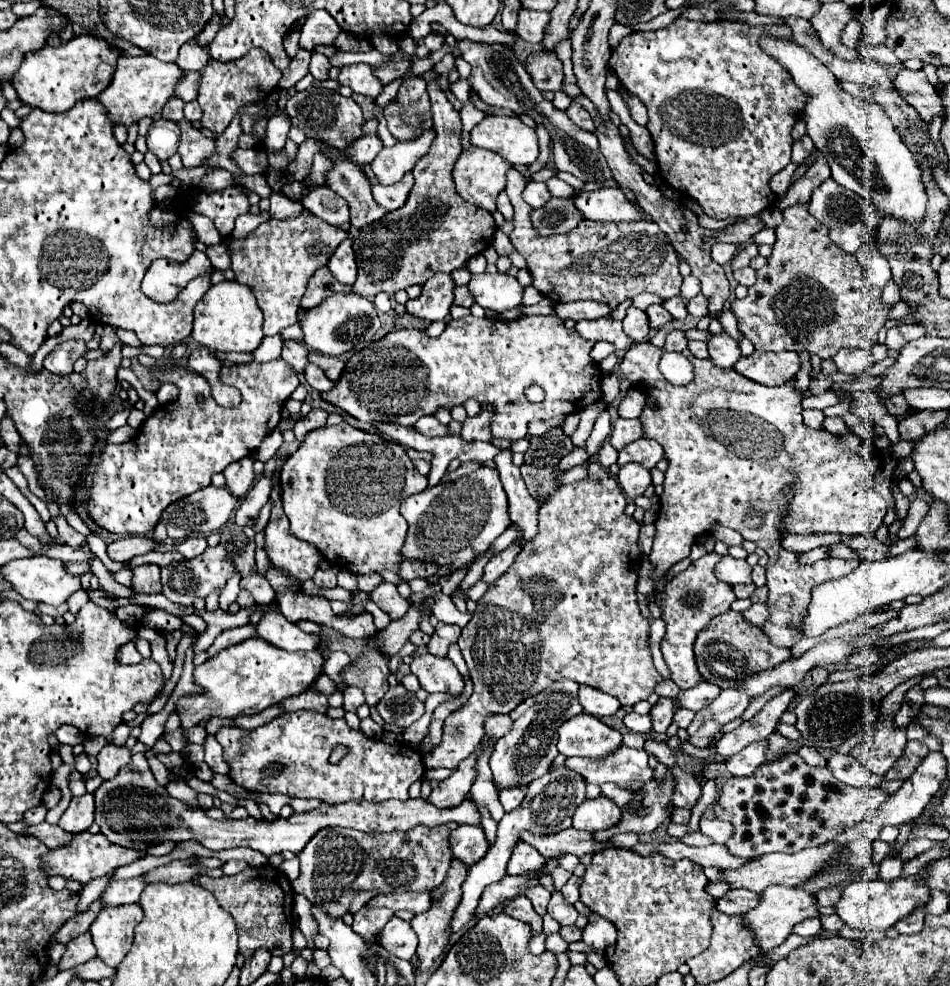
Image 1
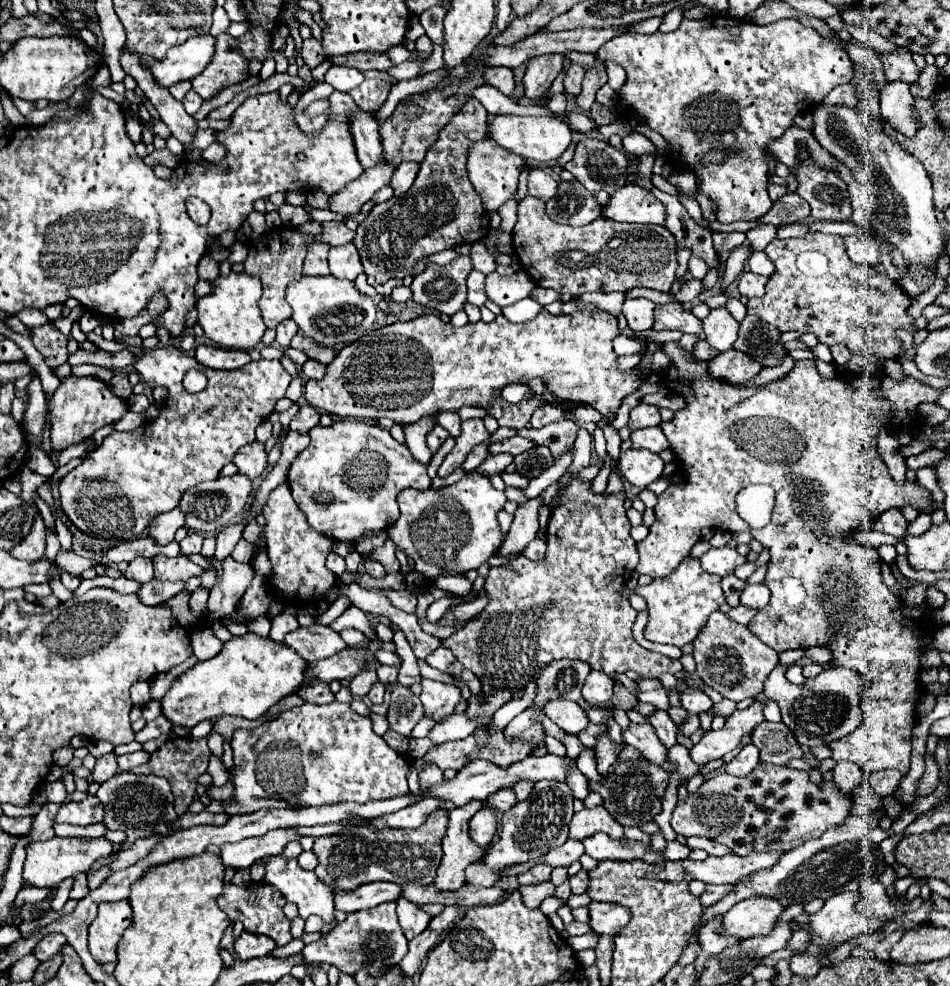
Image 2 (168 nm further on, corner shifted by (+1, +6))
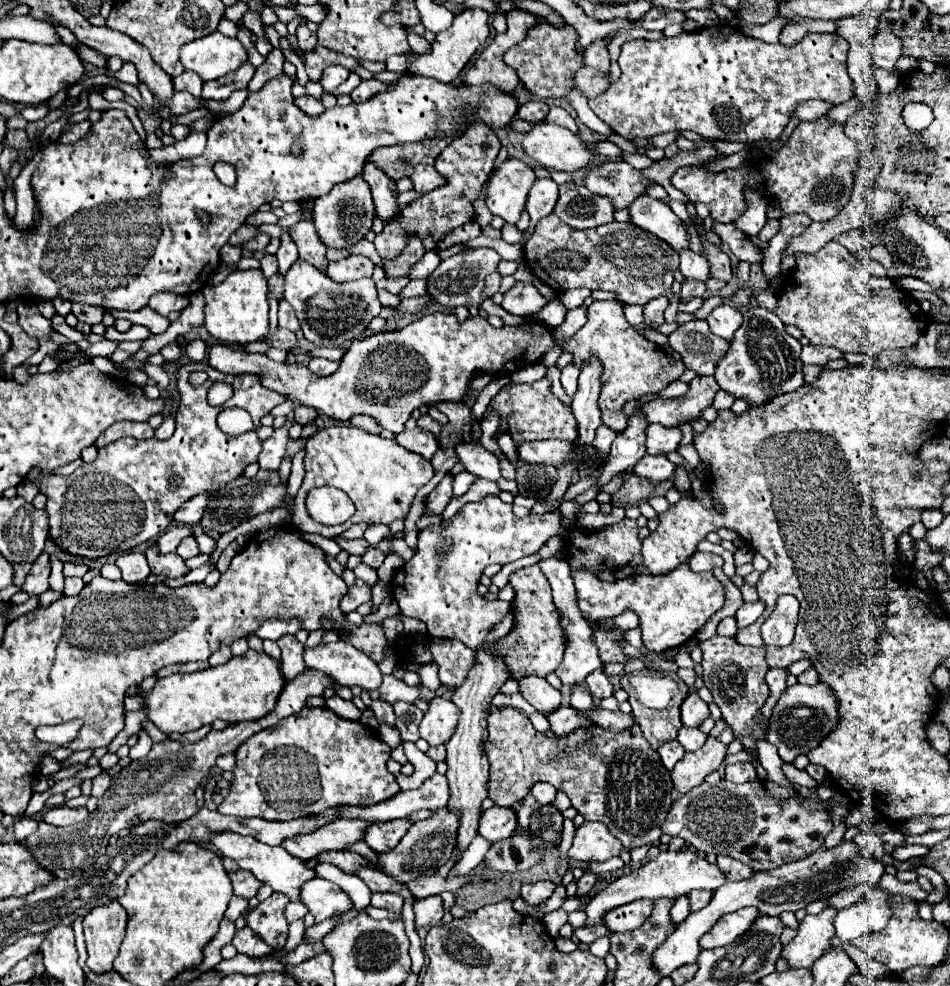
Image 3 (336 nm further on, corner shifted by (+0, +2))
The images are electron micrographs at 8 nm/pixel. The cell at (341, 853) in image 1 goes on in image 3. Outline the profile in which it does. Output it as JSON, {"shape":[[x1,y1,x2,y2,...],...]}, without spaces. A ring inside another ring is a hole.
{"shape":[[450,808,432,810,430,818,412,824,412,828,400,840,398,848,394,848,394,852,388,852,386,856,378,856,382,870,388,876,394,876,396,880,400,880,402,884,406,884,408,880,414,880,414,878,434,876,436,870,440,866,444,866,448,862,448,858,452,856,452,850,456,846,456,836,458,836,458,824,460,824,458,812,454,812]]}

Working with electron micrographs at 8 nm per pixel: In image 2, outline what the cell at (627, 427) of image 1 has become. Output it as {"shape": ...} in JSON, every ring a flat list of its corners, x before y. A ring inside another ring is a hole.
{"shape":[[641,402,637,408,631,410,631,416,629,416,627,428,633,432,633,430,639,430,639,428,659,426,659,424,661,424,661,416,659,416,657,406,649,406,649,404]]}

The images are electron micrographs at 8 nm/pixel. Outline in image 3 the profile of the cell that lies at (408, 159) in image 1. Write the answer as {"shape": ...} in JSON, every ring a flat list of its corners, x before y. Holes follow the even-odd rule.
{"shape":[[352,178,346,182,336,184,328,194,318,196,316,204,314,204,314,226,318,232,318,238,322,240,322,244,326,248,338,248,338,250,346,250,352,244,356,244,358,240,366,238,366,234,372,230,372,222,374,222,374,202,372,202,372,194,370,194,370,186,360,178]]}

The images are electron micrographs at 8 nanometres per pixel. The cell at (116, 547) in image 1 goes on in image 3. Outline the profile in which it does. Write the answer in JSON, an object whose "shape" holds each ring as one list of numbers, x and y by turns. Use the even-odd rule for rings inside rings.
{"shape":[[202,492,202,494,190,498,190,500,188,500,186,504,182,504,182,508,174,514,174,520,176,520,178,524,190,524,190,526,198,524,200,518,202,518,202,514,204,514,204,510,206,510,206,502,208,502,210,496,212,496,212,492]]}

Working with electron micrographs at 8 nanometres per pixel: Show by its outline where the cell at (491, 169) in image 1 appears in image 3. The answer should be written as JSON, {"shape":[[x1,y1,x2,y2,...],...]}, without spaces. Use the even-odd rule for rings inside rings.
{"shape":[[508,158,496,172,490,174,486,204,492,214,516,224,526,208,526,198,536,180,534,170,516,158]]}

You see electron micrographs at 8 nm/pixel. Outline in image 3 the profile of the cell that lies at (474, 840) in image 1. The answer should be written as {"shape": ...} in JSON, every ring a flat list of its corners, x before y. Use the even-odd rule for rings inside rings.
{"shape":[[492,806,492,808,488,808,482,814,478,832,488,842,494,842,494,840,510,838,514,834,516,826,518,826,518,818,516,818,514,808,498,808,498,806]]}

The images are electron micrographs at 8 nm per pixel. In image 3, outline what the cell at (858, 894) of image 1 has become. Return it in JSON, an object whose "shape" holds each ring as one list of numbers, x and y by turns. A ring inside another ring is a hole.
{"shape":[[828,906,822,914,806,916,800,922,798,934,780,952,780,958,788,964,788,968,812,968,814,960,818,960,830,946,830,936,834,936,832,922,836,912,836,908]]}

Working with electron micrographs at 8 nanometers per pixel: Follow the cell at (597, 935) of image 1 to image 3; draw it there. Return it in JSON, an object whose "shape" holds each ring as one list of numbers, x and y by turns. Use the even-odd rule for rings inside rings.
{"shape":[[636,900,634,904,626,904,610,912,610,916,606,916,606,926,612,932,630,932,646,922,646,918,652,914,652,908,654,900]]}

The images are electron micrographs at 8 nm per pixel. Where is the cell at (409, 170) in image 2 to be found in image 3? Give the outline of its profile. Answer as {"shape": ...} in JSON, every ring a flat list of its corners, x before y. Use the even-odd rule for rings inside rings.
{"shape":[[418,164,418,168,414,170,414,176,410,176,410,178,414,182,414,190,420,194,432,192,434,188,440,188,442,184,446,184,442,174,438,174,438,170,434,166,426,166,426,164]]}

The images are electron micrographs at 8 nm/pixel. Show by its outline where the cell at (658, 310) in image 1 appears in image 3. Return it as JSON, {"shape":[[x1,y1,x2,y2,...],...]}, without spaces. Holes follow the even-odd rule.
{"shape":[[692,320,674,330,668,338,686,368,698,376,714,376,714,366,730,348,730,340,712,334,706,320]]}

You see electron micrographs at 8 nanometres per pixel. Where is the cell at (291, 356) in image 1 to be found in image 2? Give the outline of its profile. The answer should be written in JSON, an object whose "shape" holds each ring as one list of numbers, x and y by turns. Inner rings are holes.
{"shape":[[285,320,285,324,277,326,277,344,281,348,289,348,291,338,297,334,297,324,293,324,293,320]]}

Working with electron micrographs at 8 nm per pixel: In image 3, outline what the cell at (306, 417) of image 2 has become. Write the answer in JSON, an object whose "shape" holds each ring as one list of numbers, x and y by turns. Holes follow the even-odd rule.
{"shape":[[296,406,294,408,294,420,300,422,300,424,308,424,316,416,318,416,318,412,314,412,314,408,306,408,306,406]]}

